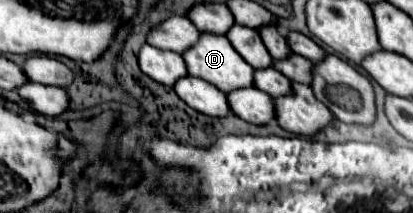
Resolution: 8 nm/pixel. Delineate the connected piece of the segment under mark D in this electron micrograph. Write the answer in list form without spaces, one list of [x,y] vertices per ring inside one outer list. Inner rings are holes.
[[[201,32],[199,40],[191,48],[187,48],[181,56],[183,56],[183,60],[187,64],[187,72],[191,76],[211,82],[221,92],[253,86],[253,68],[247,62],[243,62],[243,58],[239,58],[239,54],[235,54],[235,48],[231,46],[231,42],[221,34]]]

